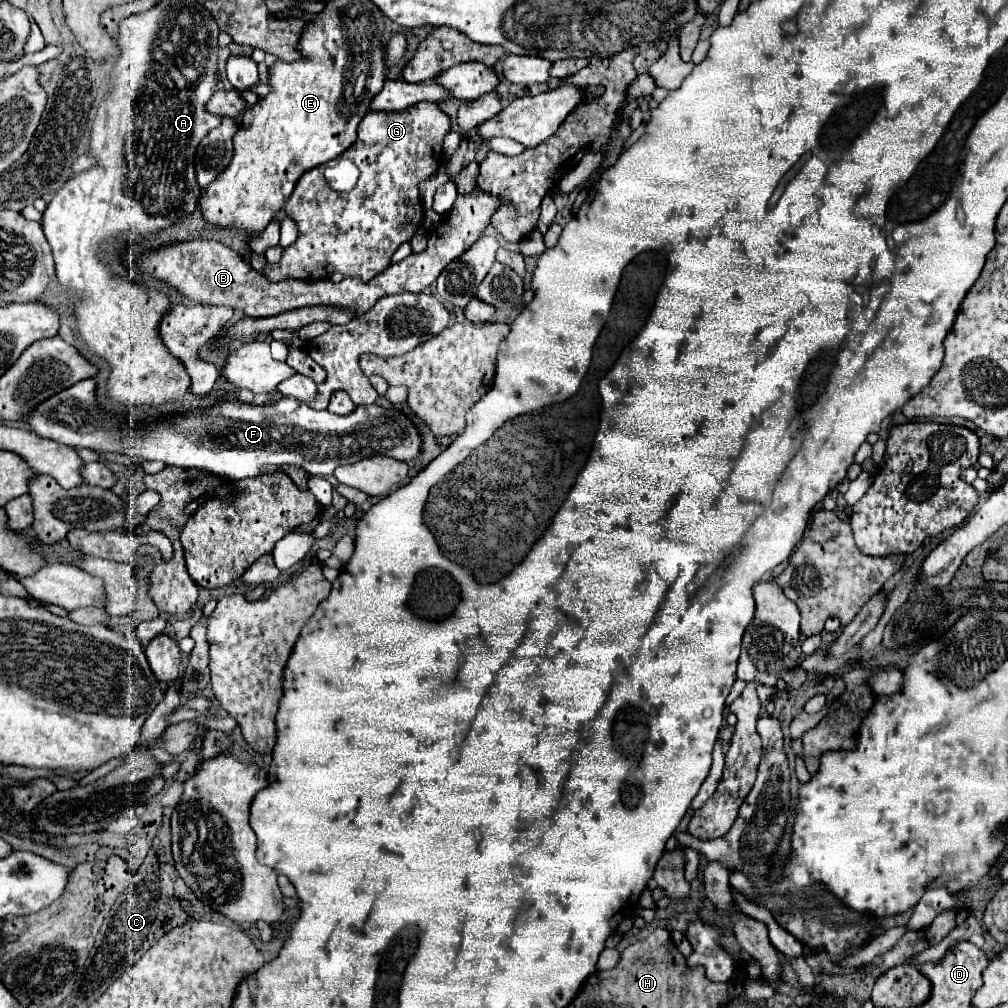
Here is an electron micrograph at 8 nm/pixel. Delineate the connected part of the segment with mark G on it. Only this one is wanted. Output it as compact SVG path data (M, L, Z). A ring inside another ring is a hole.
M423 101L403 111L369 111L359 125L357 143L343 153L343 157L353 161L361 171L357 185L351 191L339 193L327 185L323 177L325 167L315 167L315 171L307 171L307 175L299 179L295 191L287 199L287 207L283 207L285 215L297 223L299 237L291 247L283 249L281 261L275 265L267 263L263 267L263 273L271 281L281 281L287 277L319 281L327 279L333 273L341 273L345 277L357 277L363 283L369 283L377 273L385 271L391 265L391 257L397 247L409 241L423 223L425 209L419 195L419 183L439 169L439 163L443 159L443 137L449 131L451 121L437 103Z

